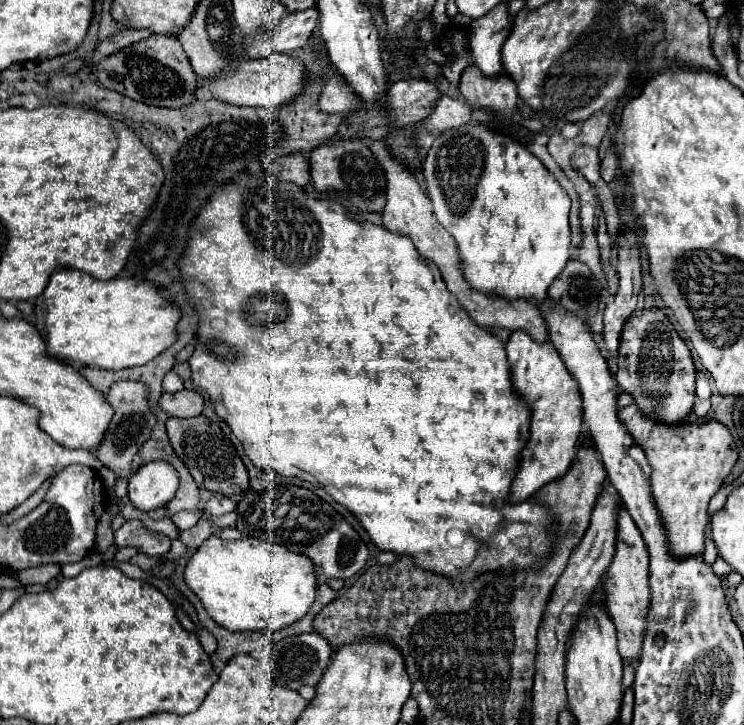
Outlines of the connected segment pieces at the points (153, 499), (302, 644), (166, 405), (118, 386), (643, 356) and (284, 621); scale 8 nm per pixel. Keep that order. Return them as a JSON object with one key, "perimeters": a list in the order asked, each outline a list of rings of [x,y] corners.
{"perimeters":[[[[165,461],[141,465],[129,479],[129,501],[135,509],[147,513],[165,507],[177,491],[177,471]]],[[[303,633],[295,637],[285,637],[269,647],[275,675],[281,677],[283,687],[299,689],[303,685],[317,685],[317,679],[323,679],[323,673],[327,669],[327,663],[331,659],[331,647],[329,643],[317,635],[317,633]]],[[[177,391],[177,393],[163,393],[159,399],[159,409],[169,417],[195,417],[203,411],[203,397],[197,391]]],[[[117,381],[109,393],[105,395],[107,403],[113,407],[113,419],[105,431],[103,441],[99,443],[99,447],[93,451],[97,455],[97,459],[111,469],[117,475],[117,483],[115,483],[115,493],[117,493],[117,500],[125,497],[127,491],[127,477],[131,475],[131,463],[135,453],[139,451],[139,447],[149,439],[151,429],[155,425],[155,415],[149,411],[147,407],[147,387],[139,381]]],[[[635,311],[623,327],[619,343],[617,385],[633,397],[639,411],[655,423],[681,427],[689,421],[695,403],[695,367],[691,353],[661,311]]],[[[213,535],[189,557],[185,583],[221,627],[229,631],[279,631],[309,611],[317,577],[311,559],[287,547],[251,537],[225,541]]]]}

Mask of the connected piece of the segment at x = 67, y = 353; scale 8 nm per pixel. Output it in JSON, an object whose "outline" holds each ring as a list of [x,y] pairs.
{"outline":[[[75,269],[55,271],[43,295],[35,299],[37,329],[45,333],[47,353],[65,363],[97,369],[127,369],[145,365],[175,343],[175,325],[181,313],[147,281],[97,281]]]}

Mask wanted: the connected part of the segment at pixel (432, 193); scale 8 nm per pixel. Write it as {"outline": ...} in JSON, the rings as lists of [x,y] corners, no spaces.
{"outline":[[[465,123],[459,129],[449,129],[435,137],[423,161],[421,177],[437,223],[457,243],[459,265],[471,289],[485,295],[499,295],[507,301],[525,299],[537,305],[543,303],[551,283],[571,259],[571,199],[543,163],[521,143],[483,125]]]}

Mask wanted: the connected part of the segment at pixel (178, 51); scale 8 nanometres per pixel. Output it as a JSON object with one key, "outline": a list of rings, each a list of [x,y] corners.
{"outline":[[[149,35],[143,41],[137,41],[105,59],[97,65],[97,81],[105,89],[117,91],[129,99],[157,105],[157,107],[183,107],[193,101],[193,93],[197,89],[197,75],[193,85],[193,69],[191,63],[177,43],[175,35]]]}

